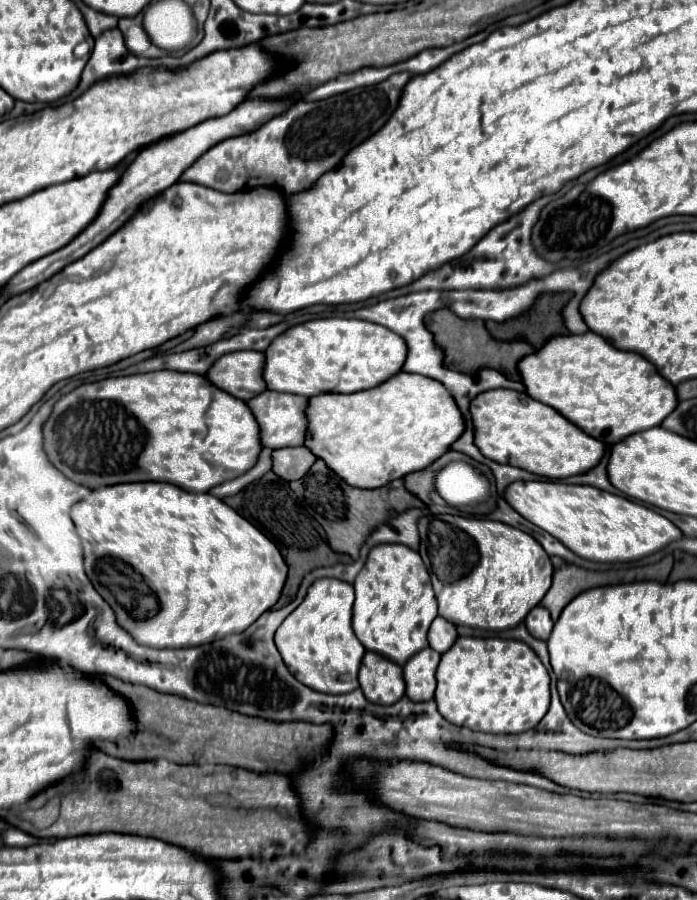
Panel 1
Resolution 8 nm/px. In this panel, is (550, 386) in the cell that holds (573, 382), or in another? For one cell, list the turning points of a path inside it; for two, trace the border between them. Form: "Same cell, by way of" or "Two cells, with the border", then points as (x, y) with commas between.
Same cell, by way of (562, 387)

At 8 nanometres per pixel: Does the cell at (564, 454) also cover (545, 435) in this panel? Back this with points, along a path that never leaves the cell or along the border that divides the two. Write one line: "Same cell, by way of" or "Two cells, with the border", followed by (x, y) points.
Same cell, by way of (564, 451)

